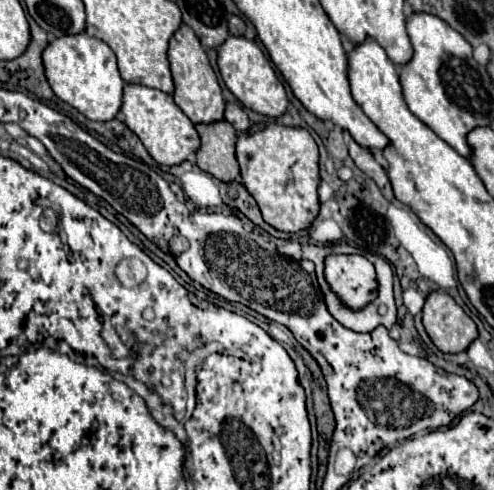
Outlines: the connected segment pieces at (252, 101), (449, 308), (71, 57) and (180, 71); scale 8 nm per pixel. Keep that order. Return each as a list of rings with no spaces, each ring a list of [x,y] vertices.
[[[230,35],[218,51],[218,67],[226,87],[236,95],[236,99],[246,109],[252,109],[266,117],[282,117],[286,113],[288,97],[284,91],[284,85],[276,77],[268,57],[262,53],[262,49],[254,41],[248,41],[246,37]]]
[[[432,291],[428,295],[422,323],[442,353],[462,353],[478,337],[476,323],[446,291]]]
[[[86,33],[64,35],[44,49],[42,59],[48,83],[64,103],[72,105],[92,121],[110,121],[118,115],[122,107],[124,79],[118,73],[114,51],[104,41]]]
[[[180,25],[180,29],[172,35],[170,39],[170,49],[168,49],[168,59],[172,67],[172,77],[174,77],[174,101],[176,105],[188,115],[192,123],[216,123],[224,121],[224,109],[226,101],[222,97],[222,89],[218,85],[216,73],[208,61],[208,55],[204,53],[198,37],[188,25]]]

